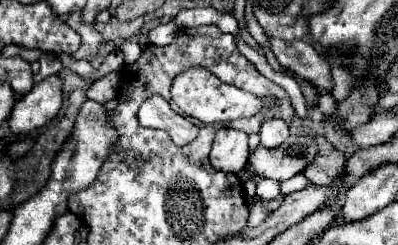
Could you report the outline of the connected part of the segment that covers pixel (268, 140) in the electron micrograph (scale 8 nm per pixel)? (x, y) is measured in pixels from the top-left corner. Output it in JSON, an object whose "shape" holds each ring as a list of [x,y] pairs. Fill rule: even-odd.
{"shape":[[[271,118],[271,120],[265,120],[261,124],[261,130],[259,130],[259,136],[261,136],[261,146],[267,146],[267,148],[275,148],[275,146],[281,146],[287,136],[289,136],[289,126],[285,120],[281,118]]]}

